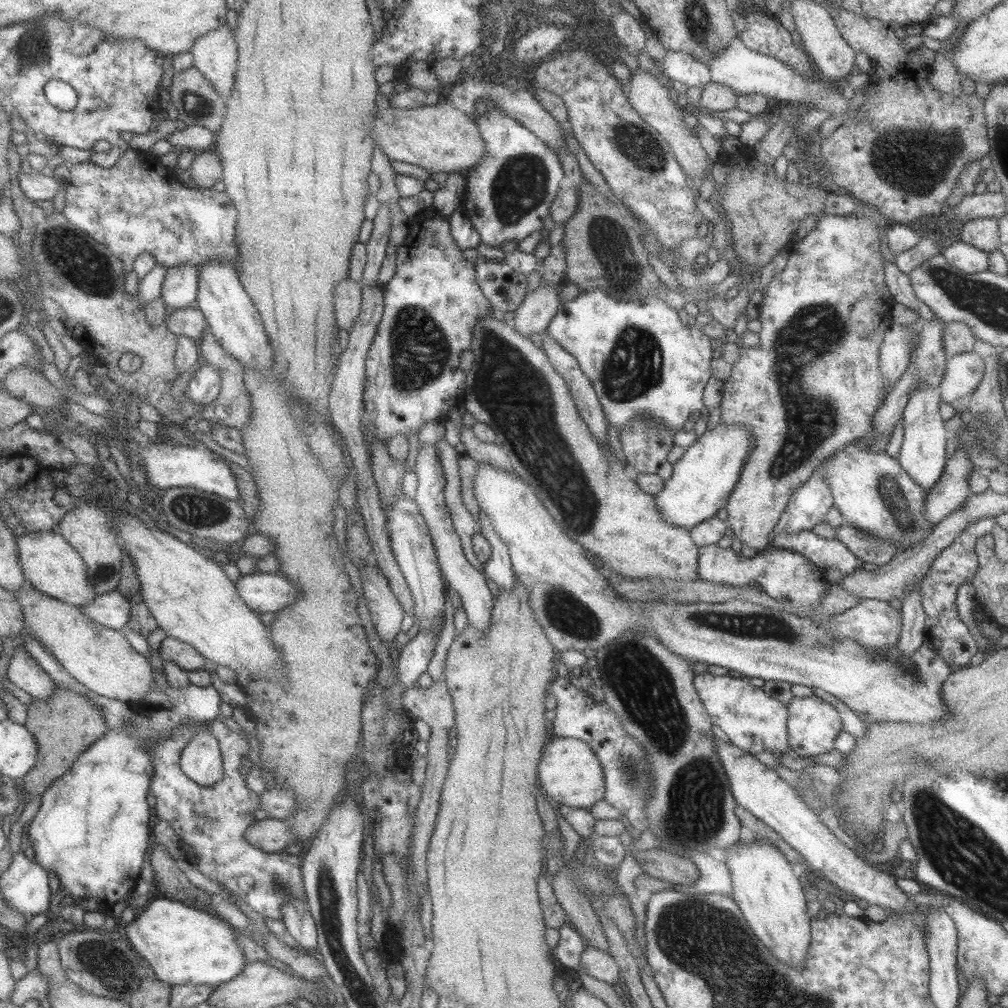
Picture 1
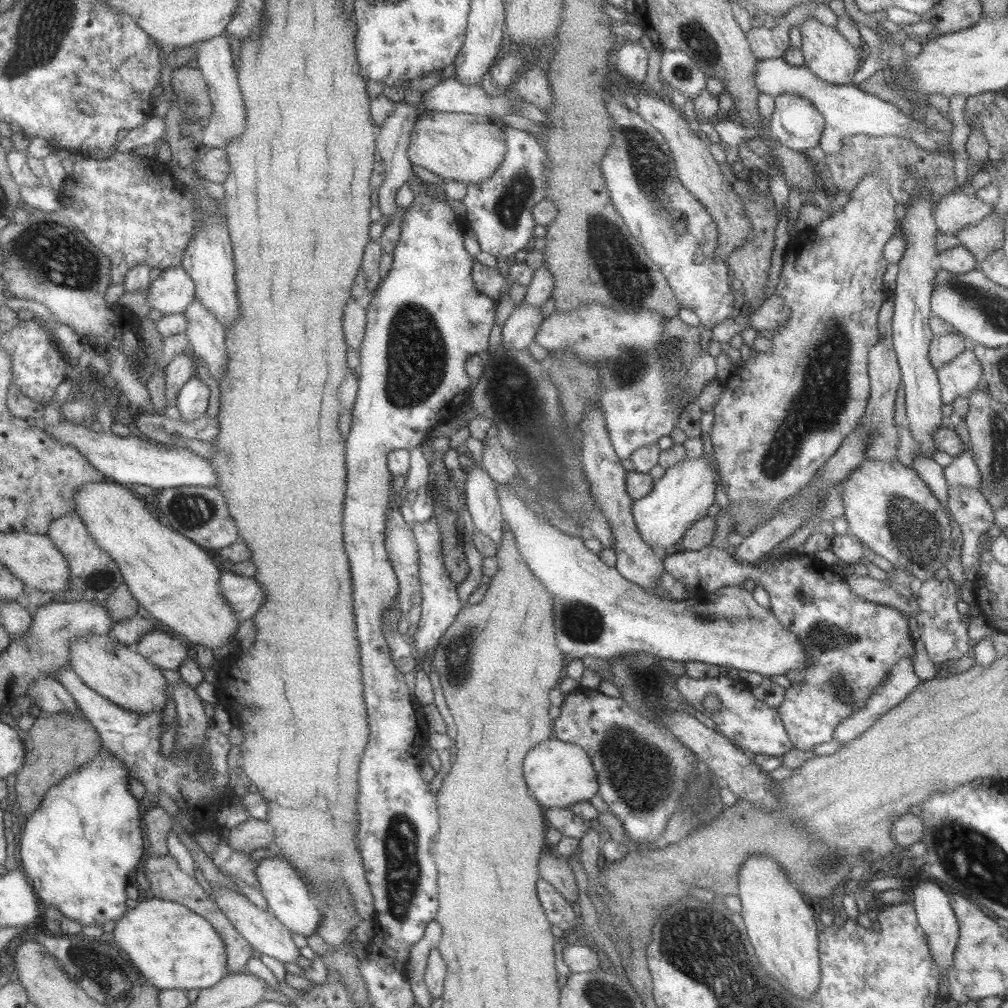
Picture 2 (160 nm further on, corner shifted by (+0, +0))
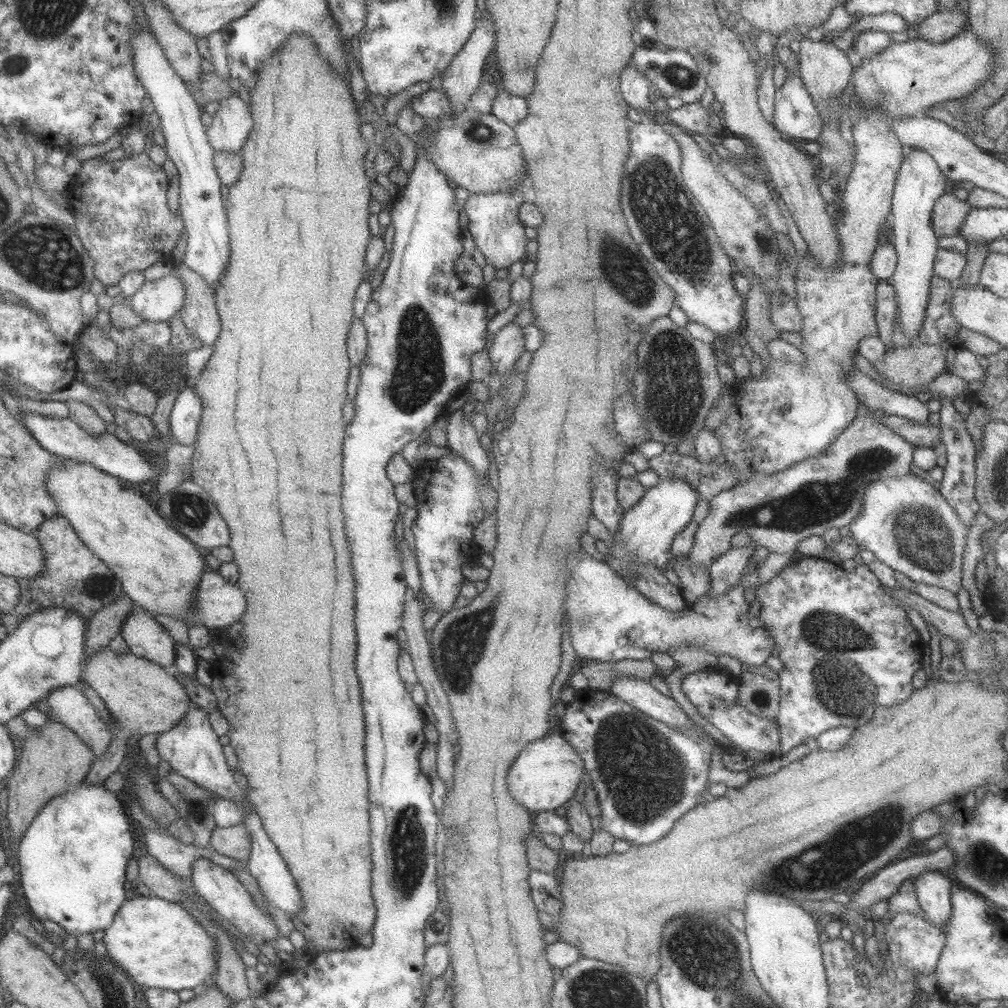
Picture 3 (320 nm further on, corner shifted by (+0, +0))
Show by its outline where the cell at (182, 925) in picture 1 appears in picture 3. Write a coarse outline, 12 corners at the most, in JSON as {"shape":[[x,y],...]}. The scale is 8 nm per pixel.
{"shape":[[135,894],[104,930],[137,987],[195,989],[214,942],[179,903]]}

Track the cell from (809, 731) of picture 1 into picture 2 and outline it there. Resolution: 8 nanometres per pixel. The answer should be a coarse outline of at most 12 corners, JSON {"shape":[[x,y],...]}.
{"shape":[[709,544],[664,572],[713,596],[751,578],[805,646],[777,708],[797,750],[831,740],[899,659],[906,615],[812,555],[736,560]]}

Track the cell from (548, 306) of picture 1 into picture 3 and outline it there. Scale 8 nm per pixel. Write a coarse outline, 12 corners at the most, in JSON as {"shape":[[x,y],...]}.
{"shape":[[509,322],[488,348],[492,369],[500,376],[524,351],[522,328]]}

